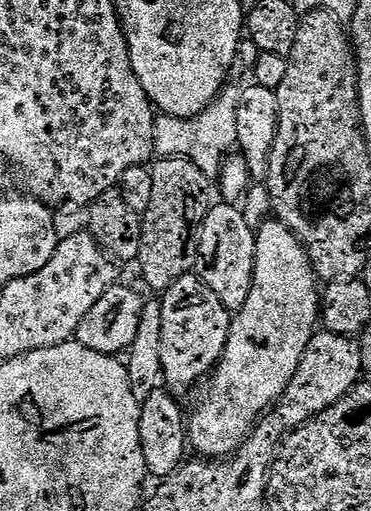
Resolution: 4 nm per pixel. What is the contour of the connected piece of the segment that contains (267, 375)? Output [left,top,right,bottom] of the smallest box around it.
[190,222,322,459]

